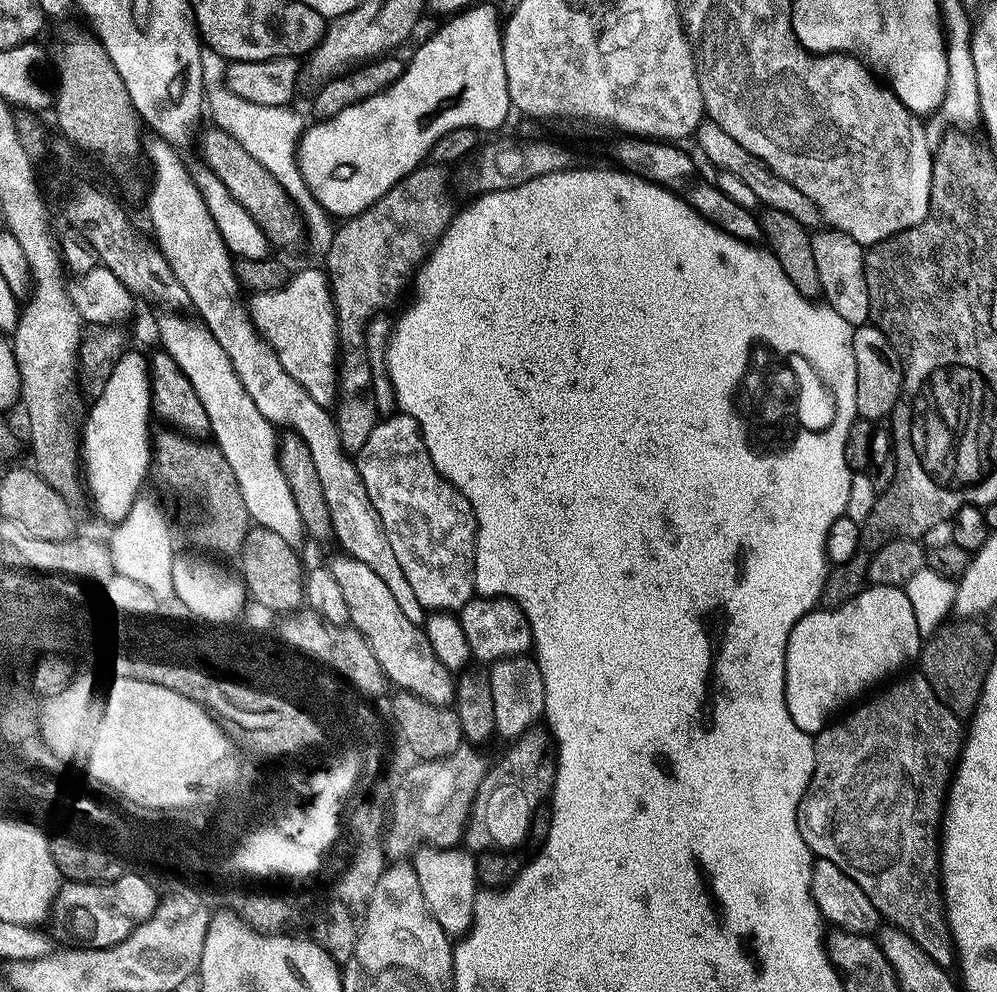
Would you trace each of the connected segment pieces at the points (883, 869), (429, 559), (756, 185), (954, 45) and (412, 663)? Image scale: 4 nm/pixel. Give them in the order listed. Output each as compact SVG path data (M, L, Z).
M922 674L915 675L910 677L909 680L900 680L897 684L890 685L885 692L877 691L875 693L877 696L873 700L865 699L863 701L865 704L861 708L854 709L849 716L841 715L835 722L829 723L827 728L815 733L814 770L810 782L800 799L800 805L796 811L796 821L798 822L798 830L802 834L806 846L811 850L813 857L826 862L834 862L834 866L838 866L838 870L842 870L850 878L854 878L854 882L858 882L858 886L862 886L864 893L874 901L881 917L891 927L904 931L926 955L934 958L934 962L948 966L954 960L954 945L952 943L952 932L948 928L948 918L944 914L944 894L940 887L940 845L938 837L942 831L942 817L948 795L948 786L952 783L952 773L956 770L960 758L960 749L964 747L964 736L962 735L961 717L955 716L936 697L928 679Z
M392 414L387 418L381 419L370 434L370 438L366 438L366 446L362 446L362 450L358 453L358 467L360 469L362 482L366 486L366 494L370 494L370 502L378 514L380 524L384 527L385 534L388 535L390 550L394 550L394 558L398 558L398 566L402 566L402 574L406 574L406 579L410 581L410 587L414 589L414 594L418 597L418 602L422 602L422 606L426 610L431 610L433 612L459 613L460 608L466 606L468 600L473 599L476 590L476 583L474 582L476 515L468 499L465 498L465 496L434 466L434 462L426 450L426 442L420 433L419 422L403 414Z
M709 120L701 121L694 133L695 140L701 152L714 165L715 169L736 174L755 193L759 203L765 209L782 210L782 214L790 214L790 218L802 222L802 226L806 226L809 230L816 230L816 227L822 224L820 208L814 202L810 202L810 198L806 198L806 194L802 194L802 190L798 190L798 186L786 182L786 178L778 178L778 174L774 174L774 170L767 168L756 155L750 154L744 146L740 146L717 123Z
M945 3L942 8L942 27L946 33L946 47L948 50L948 81L946 94L940 107L936 109L927 123L929 135L933 139L941 139L947 128L956 130L972 130L981 123L980 99L978 98L978 74L974 74L974 58L970 51L970 37L973 21L968 20L964 8L960 4Z
M342 552L327 561L326 566L342 588L349 623L364 635L372 650L373 659L385 677L391 683L393 681L401 691L413 693L420 700L431 704L446 706L454 690L449 682L452 674L438 661L423 629L411 622L399 609L386 582L370 566Z

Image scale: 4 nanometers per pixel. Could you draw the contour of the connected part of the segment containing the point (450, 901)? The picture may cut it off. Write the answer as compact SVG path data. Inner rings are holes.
M431 846L416 849L410 860L414 874L418 874L418 886L422 886L422 898L426 898L426 906L430 914L447 932L449 937L459 938L472 927L474 902L478 891L476 879L476 856L460 846L443 850Z

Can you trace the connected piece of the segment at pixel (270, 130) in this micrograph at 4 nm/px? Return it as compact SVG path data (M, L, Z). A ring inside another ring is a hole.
M209 47L201 51L200 57L202 58L202 74L205 76L205 103L209 117L213 118L211 120L213 125L230 134L255 160L271 172L301 214L305 222L307 243L310 242L314 251L326 254L330 248L330 242L333 241L336 228L333 219L309 190L300 170L298 149L300 138L306 127L306 119L304 120L303 116L291 105L276 107L247 102L246 99L229 90L224 57Z

